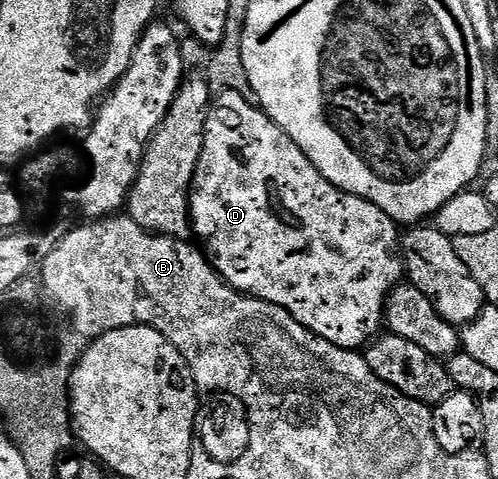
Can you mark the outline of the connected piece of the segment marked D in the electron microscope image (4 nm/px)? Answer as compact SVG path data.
M223 90L212 99L207 116L203 152L199 156L199 164L193 177L189 216L191 230L195 238L197 234L198 240L196 239L196 241L199 243L200 249L208 258L209 263L213 265L214 272L232 290L283 308L295 321L303 324L303 328L307 328L315 336L319 336L344 350L360 351L362 348L368 347L382 333L385 326L385 307L389 301L389 293L398 286L406 273L405 260L401 257L398 223L389 218L387 212L383 212L375 204L371 204L354 194L343 192L338 186L328 182L317 171L315 164L311 164L311 160L307 160L305 152L293 143L291 136L287 136L283 132L283 128L279 128L272 122L265 115L265 111L244 94L234 90Z

